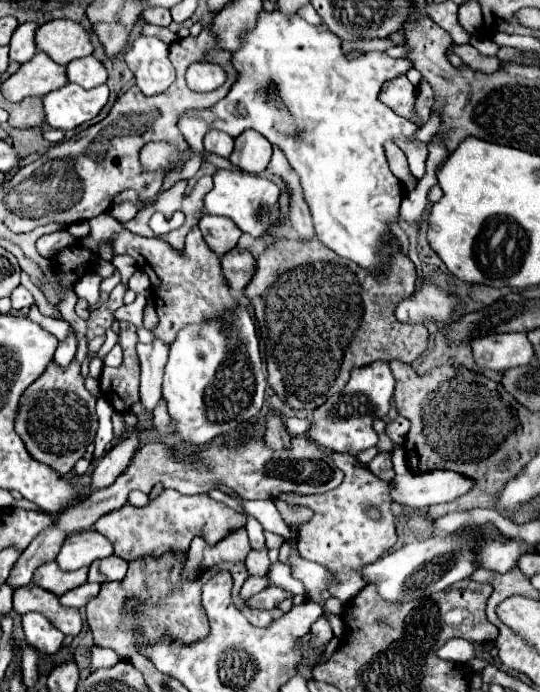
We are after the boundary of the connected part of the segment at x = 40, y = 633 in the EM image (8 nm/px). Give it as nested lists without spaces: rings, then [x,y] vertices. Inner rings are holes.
[[[28,612],[22,616],[22,628],[26,642],[44,654],[56,654],[62,646],[64,634],[56,630],[42,614]]]

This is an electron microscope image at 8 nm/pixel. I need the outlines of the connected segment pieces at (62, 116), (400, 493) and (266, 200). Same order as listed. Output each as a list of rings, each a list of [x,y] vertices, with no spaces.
[[[66,84],[42,98],[44,122],[50,128],[72,130],[82,122],[92,120],[108,102],[108,86],[84,90],[78,84]]]
[[[434,470],[426,474],[404,474],[390,482],[390,496],[396,504],[410,510],[428,510],[432,504],[446,504],[468,494],[474,488],[472,478],[450,470]]]
[[[216,170],[212,178],[214,178],[214,188],[204,198],[204,208],[208,214],[232,218],[242,232],[248,232],[254,238],[264,236],[268,226],[274,220],[282,218],[282,214],[276,210],[280,188],[274,182],[258,178],[254,174],[238,174],[230,170]]]

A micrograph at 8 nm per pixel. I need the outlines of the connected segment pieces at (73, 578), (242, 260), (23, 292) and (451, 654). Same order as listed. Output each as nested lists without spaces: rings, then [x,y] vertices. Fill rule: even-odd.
[[[48,562],[42,564],[40,568],[36,568],[36,574],[32,576],[32,582],[44,590],[50,590],[52,594],[62,596],[64,592],[80,586],[86,582],[86,574],[88,568],[80,568],[74,572],[64,572],[56,566],[56,562]]]
[[[230,250],[222,256],[222,274],[230,290],[242,290],[254,274],[254,256],[244,250]]]
[[[18,286],[18,288],[12,292],[10,300],[12,300],[12,308],[14,308],[14,310],[20,310],[20,308],[24,308],[24,306],[30,306],[30,304],[34,302],[34,296],[32,296],[24,286]]]
[[[452,638],[452,640],[448,640],[438,650],[438,656],[444,658],[444,660],[452,660],[452,662],[466,664],[468,660],[476,658],[476,650],[474,650],[474,646],[468,640],[464,640],[464,638]]]

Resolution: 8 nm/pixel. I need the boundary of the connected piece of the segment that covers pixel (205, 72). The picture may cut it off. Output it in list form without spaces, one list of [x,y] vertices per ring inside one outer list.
[[[200,60],[200,62],[194,62],[192,66],[188,66],[186,82],[188,82],[190,90],[212,92],[212,90],[220,88],[226,82],[226,72],[216,62]]]

